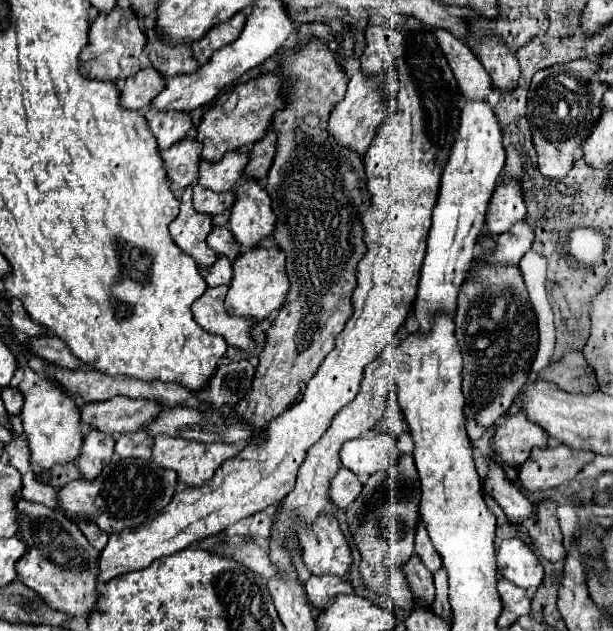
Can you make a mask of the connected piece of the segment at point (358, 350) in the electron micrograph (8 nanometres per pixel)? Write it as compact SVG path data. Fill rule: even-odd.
M407 16L403 24L387 26L387 24L373 24L367 22L365 26L365 50L361 54L361 72L365 76L377 76L385 74L387 70L397 70L399 74L399 92L395 98L383 98L385 106L391 106L395 100L393 112L387 116L387 120L379 126L363 162L365 162L365 172L367 172L367 188L371 194L371 208L363 216L363 226L365 226L365 244L367 244L367 254L361 258L357 266L357 288L353 292L353 316L345 324L343 332L337 336L335 348L327 354L327 358L321 362L319 370L315 376L307 382L307 390L303 394L303 400L279 418L275 418L269 424L267 440L263 444L255 444L255 440L249 440L249 444L237 454L233 462L227 462L217 470L213 476L213 482L209 486L199 486L199 488L181 488L173 500L169 502L167 508L161 512L153 514L147 518L143 524L137 528L125 528L117 534L109 536L107 546L99 554L99 576L97 582L105 584L111 578L147 568L153 560L161 556L169 556L173 552L179 552L193 544L195 540L213 536L223 532L227 526L253 516L261 510L265 510L271 504L279 504L281 498L285 498L297 478L297 470L305 458L307 448L311 448L323 432L329 428L329 422L337 410L341 410L347 402L351 402L359 390L361 374L363 368L383 352L385 344L393 334L397 332L397 326L401 326L401 320L405 320L405 314L411 310L413 298L417 294L417 282L419 282L419 270L421 262L425 256L425 240L431 228L431 214L437 202L439 194L439 182L441 182L441 172L443 166L447 164L449 150L455 142L457 128L459 128L459 116L463 108L463 98L459 96L455 76L449 68L449 62L437 42L435 28L423 24L417 18Z

